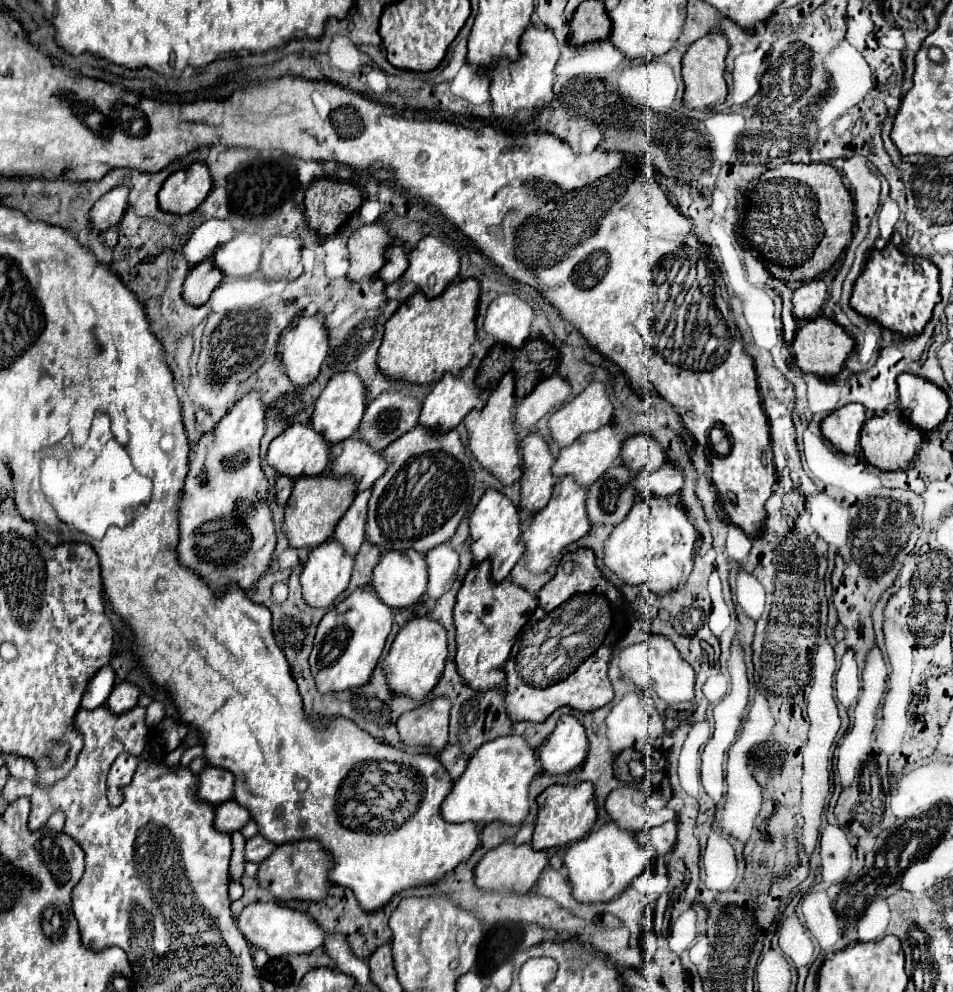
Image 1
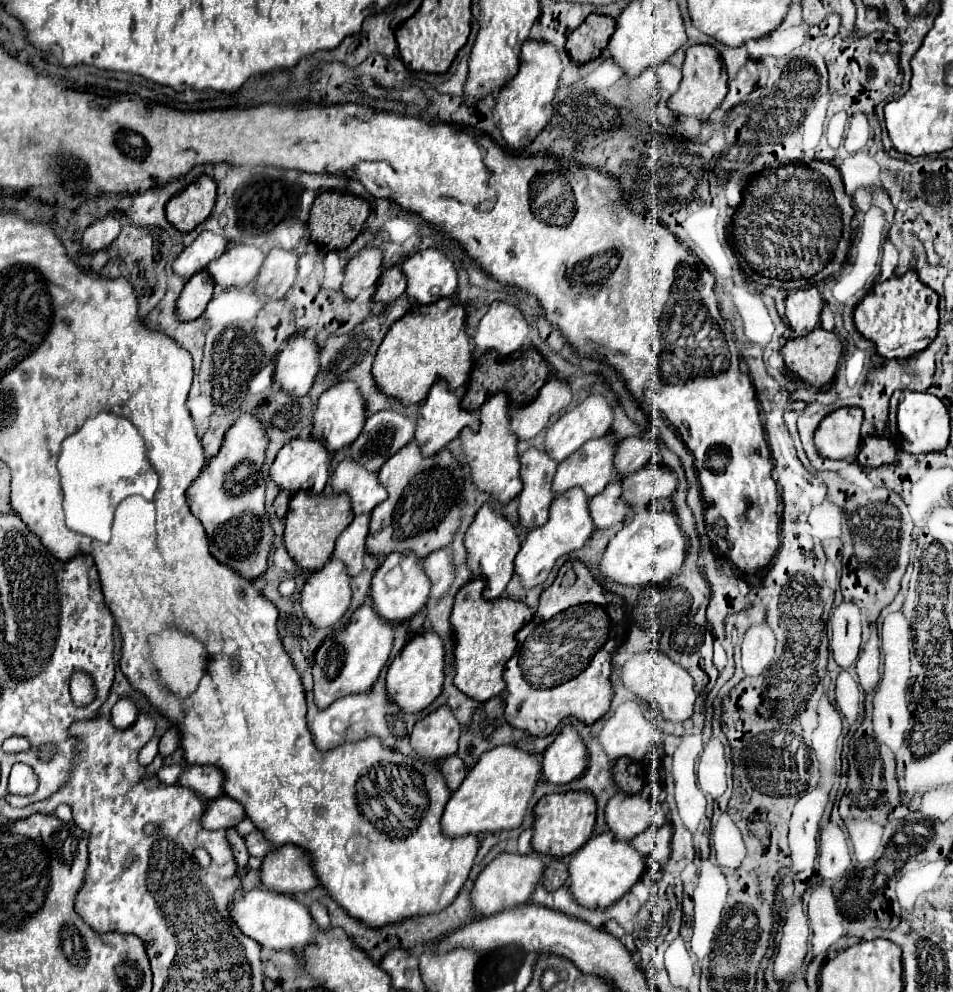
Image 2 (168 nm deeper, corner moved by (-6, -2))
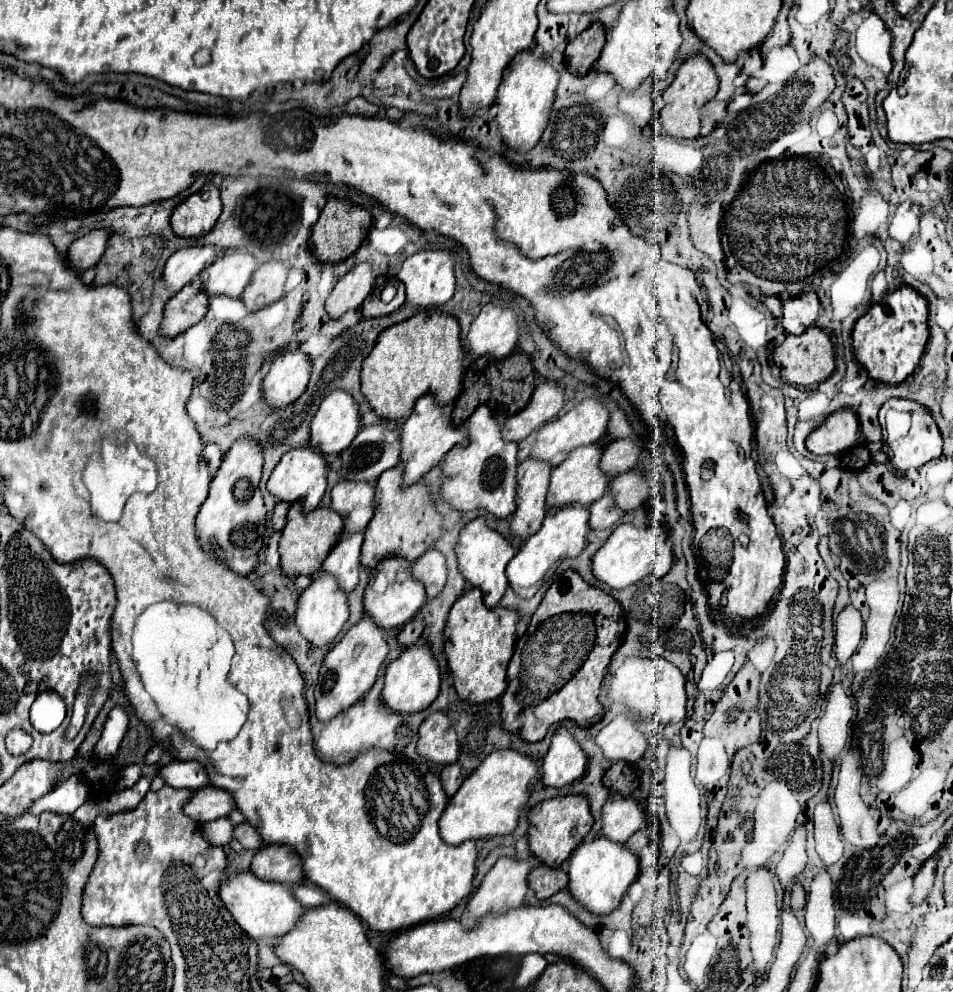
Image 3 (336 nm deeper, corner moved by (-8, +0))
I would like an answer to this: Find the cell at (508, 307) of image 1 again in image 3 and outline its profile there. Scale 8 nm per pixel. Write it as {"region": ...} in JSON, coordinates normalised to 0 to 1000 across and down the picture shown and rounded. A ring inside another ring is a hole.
{"region":[[[510,306],[510,308],[506,308],[504,317],[499,319],[499,323],[493,329],[491,353],[499,359],[512,357],[512,359],[518,359],[518,361],[531,361],[541,351],[544,339],[546,339],[546,327],[544,327],[541,315],[535,313],[535,310],[520,308],[520,306]]]}

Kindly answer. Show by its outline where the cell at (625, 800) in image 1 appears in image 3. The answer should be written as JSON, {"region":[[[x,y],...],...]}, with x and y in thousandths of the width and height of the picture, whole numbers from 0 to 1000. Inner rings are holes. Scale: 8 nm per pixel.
{"region":[[[642,800],[632,817],[632,839],[636,845],[655,851],[678,831],[676,815],[663,802]]]}

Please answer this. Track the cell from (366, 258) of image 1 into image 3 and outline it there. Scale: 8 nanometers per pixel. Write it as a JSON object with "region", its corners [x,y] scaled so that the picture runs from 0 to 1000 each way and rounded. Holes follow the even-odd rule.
{"region":[[[388,264],[371,266],[369,272],[355,282],[342,302],[342,315],[346,317],[346,321],[357,321],[361,315],[378,310],[384,298],[390,294],[392,282],[395,280]]]}

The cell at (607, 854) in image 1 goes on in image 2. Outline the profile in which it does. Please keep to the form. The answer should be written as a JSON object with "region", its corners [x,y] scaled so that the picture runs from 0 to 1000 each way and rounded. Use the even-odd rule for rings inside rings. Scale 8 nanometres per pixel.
{"region":[[[634,839],[625,845],[619,845],[607,859],[598,863],[598,899],[602,907],[613,915],[638,915],[674,885],[676,875],[676,863],[667,859],[661,849],[646,847],[642,839]]]}

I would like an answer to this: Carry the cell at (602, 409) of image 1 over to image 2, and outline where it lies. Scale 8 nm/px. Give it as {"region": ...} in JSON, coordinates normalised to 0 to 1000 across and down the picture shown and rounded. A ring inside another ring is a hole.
{"region":[[[619,397],[611,407],[602,409],[600,413],[592,415],[575,433],[571,440],[571,454],[573,458],[581,464],[581,466],[590,466],[592,462],[596,462],[600,456],[604,456],[613,446],[621,444],[621,442],[632,442],[640,435],[640,427],[642,427],[642,411],[640,407],[634,403],[634,399],[630,397]]]}

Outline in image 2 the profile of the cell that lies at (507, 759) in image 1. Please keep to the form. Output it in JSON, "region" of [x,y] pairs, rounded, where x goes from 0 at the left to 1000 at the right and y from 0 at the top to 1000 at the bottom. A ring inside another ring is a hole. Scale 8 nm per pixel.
{"region":[[[527,752],[508,758],[502,770],[489,780],[489,786],[483,790],[483,794],[474,798],[474,804],[470,806],[464,823],[464,839],[472,845],[481,845],[487,841],[508,841],[544,835],[548,831],[554,806],[558,804],[565,784],[567,764],[560,760],[548,758],[539,752]]]}

